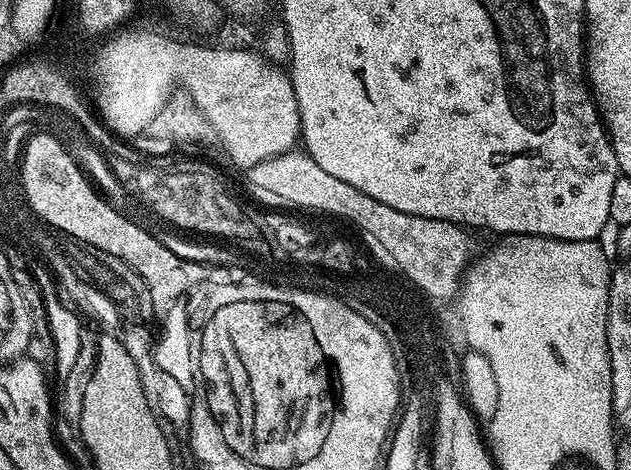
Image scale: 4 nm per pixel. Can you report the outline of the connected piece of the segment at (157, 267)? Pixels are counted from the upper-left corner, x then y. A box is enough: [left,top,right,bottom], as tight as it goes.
[21,131,172,279]

